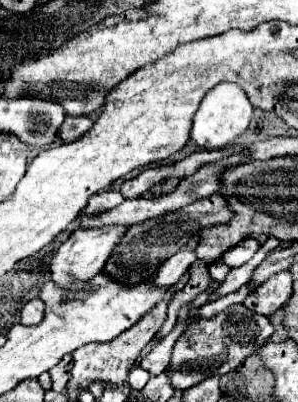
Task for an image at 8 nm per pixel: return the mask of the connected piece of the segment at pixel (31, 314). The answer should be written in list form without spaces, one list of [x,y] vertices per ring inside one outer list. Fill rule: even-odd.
[[[33,298],[21,310],[21,324],[33,326],[39,324],[41,320],[43,320],[43,302],[39,302],[39,298]]]

